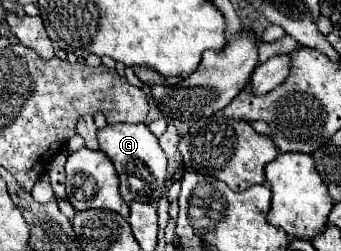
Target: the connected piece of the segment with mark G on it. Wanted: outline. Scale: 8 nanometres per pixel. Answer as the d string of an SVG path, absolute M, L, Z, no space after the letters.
M115 123L107 125L105 129L97 131L101 151L113 161L119 179L121 179L121 197L127 203L139 201L139 203L155 203L165 191L165 169L167 169L167 157L163 149L159 147L157 137L147 129L147 125L127 125L127 123Z

